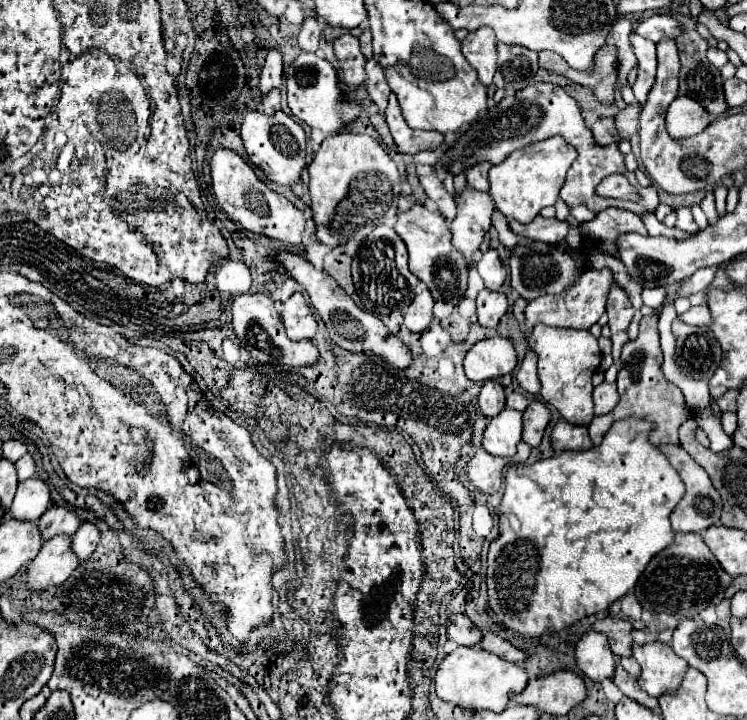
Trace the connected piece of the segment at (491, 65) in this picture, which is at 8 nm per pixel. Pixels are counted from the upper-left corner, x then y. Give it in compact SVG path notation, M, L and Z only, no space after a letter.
M481 27L465 37L461 51L471 67L479 73L479 81L489 87L493 73L497 69L497 51L495 51L495 33L489 27Z

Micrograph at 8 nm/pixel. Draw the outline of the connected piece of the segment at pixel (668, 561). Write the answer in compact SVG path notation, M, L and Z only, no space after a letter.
M675 533L675 541L649 561L633 593L643 609L691 617L707 605L717 605L723 599L729 583L731 575L721 569L719 561L709 551L699 533Z

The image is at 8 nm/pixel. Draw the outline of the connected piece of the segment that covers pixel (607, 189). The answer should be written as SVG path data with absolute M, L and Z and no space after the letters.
M611 175L605 181L601 181L601 185L597 187L597 193L603 197L615 197L615 199L631 199L631 201L639 199L635 187L631 187L623 175Z

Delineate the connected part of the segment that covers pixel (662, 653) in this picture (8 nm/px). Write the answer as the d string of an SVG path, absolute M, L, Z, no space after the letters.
M665 643L633 645L633 657L641 665L641 677L637 683L651 697L661 697L665 693L675 693L685 677L687 661L677 657L673 649Z

